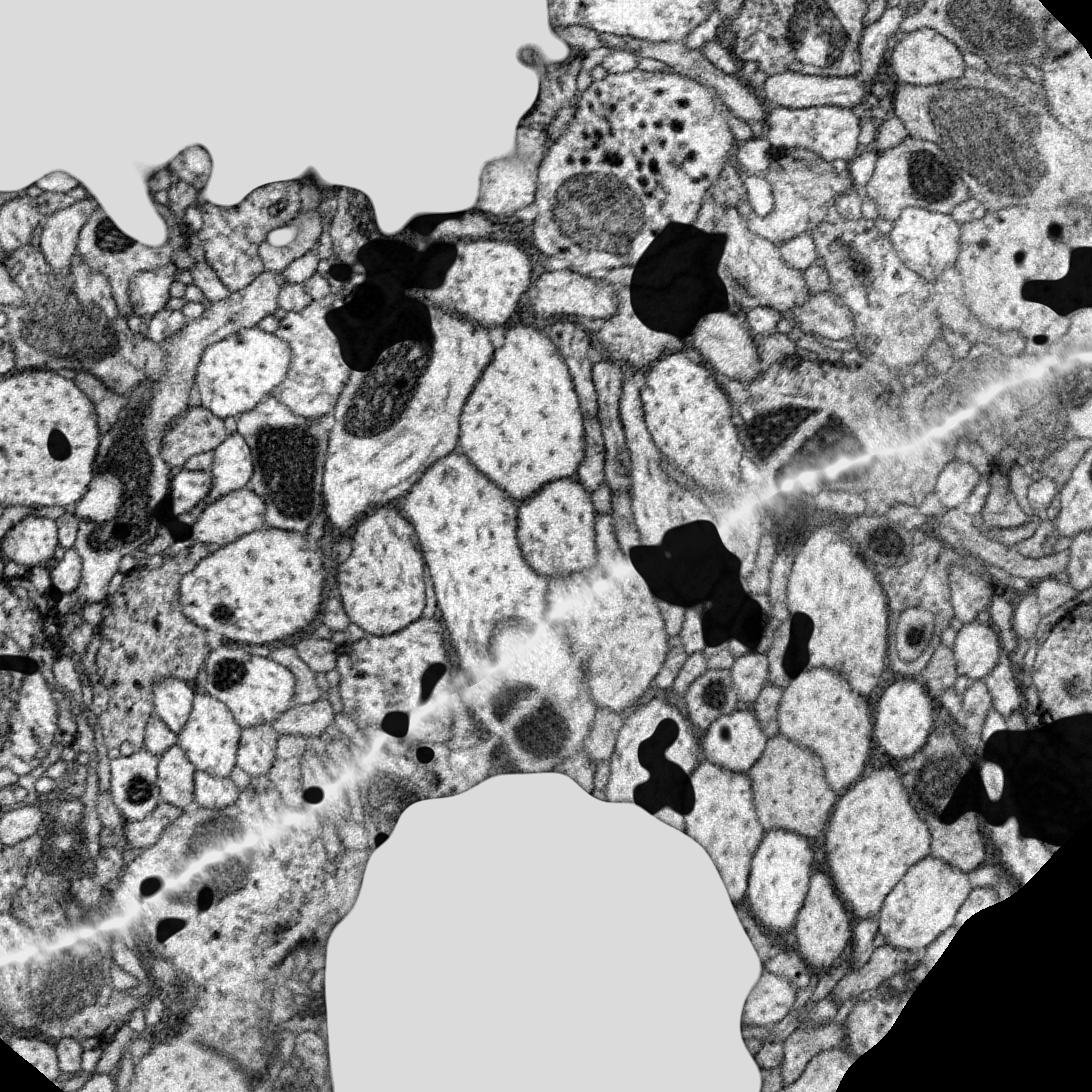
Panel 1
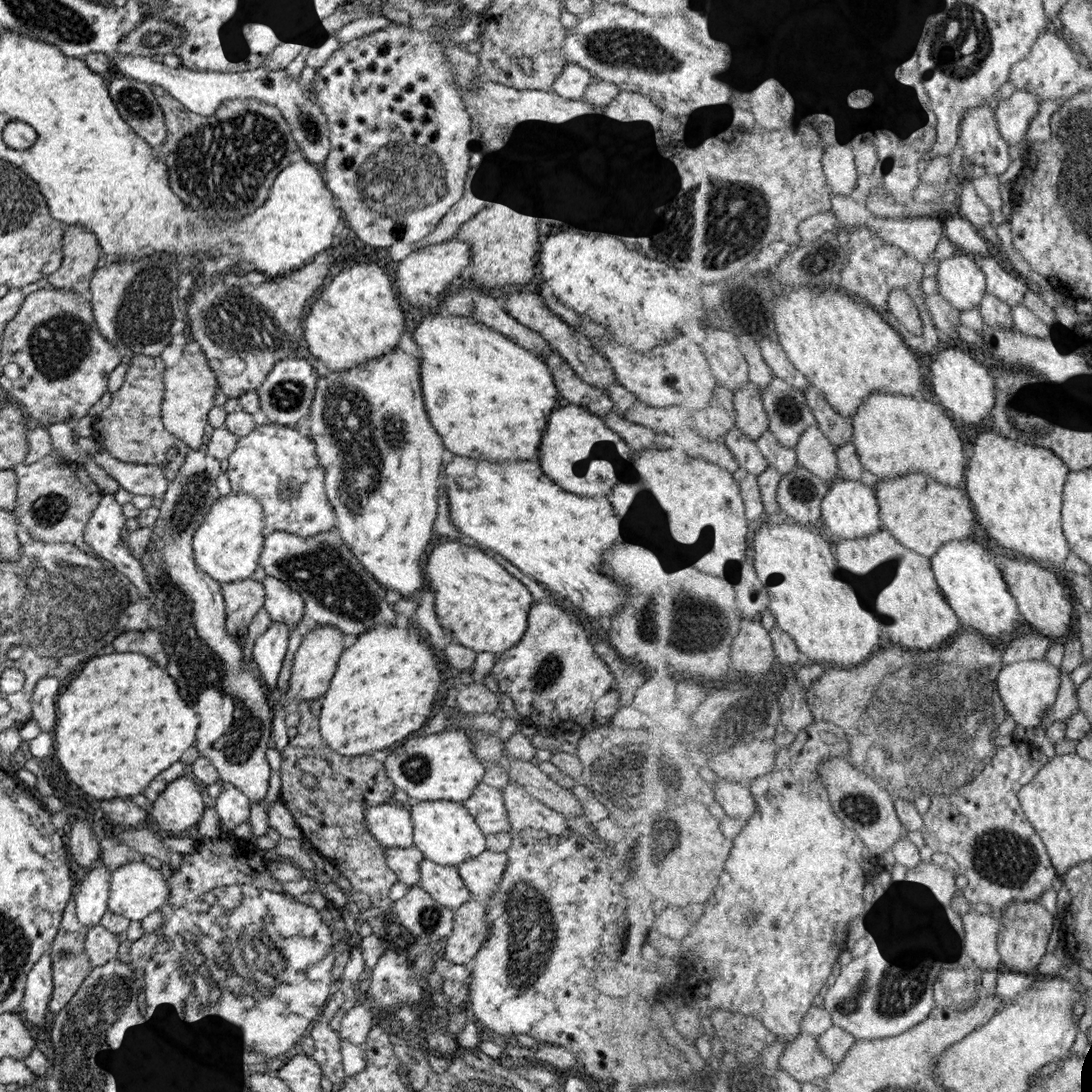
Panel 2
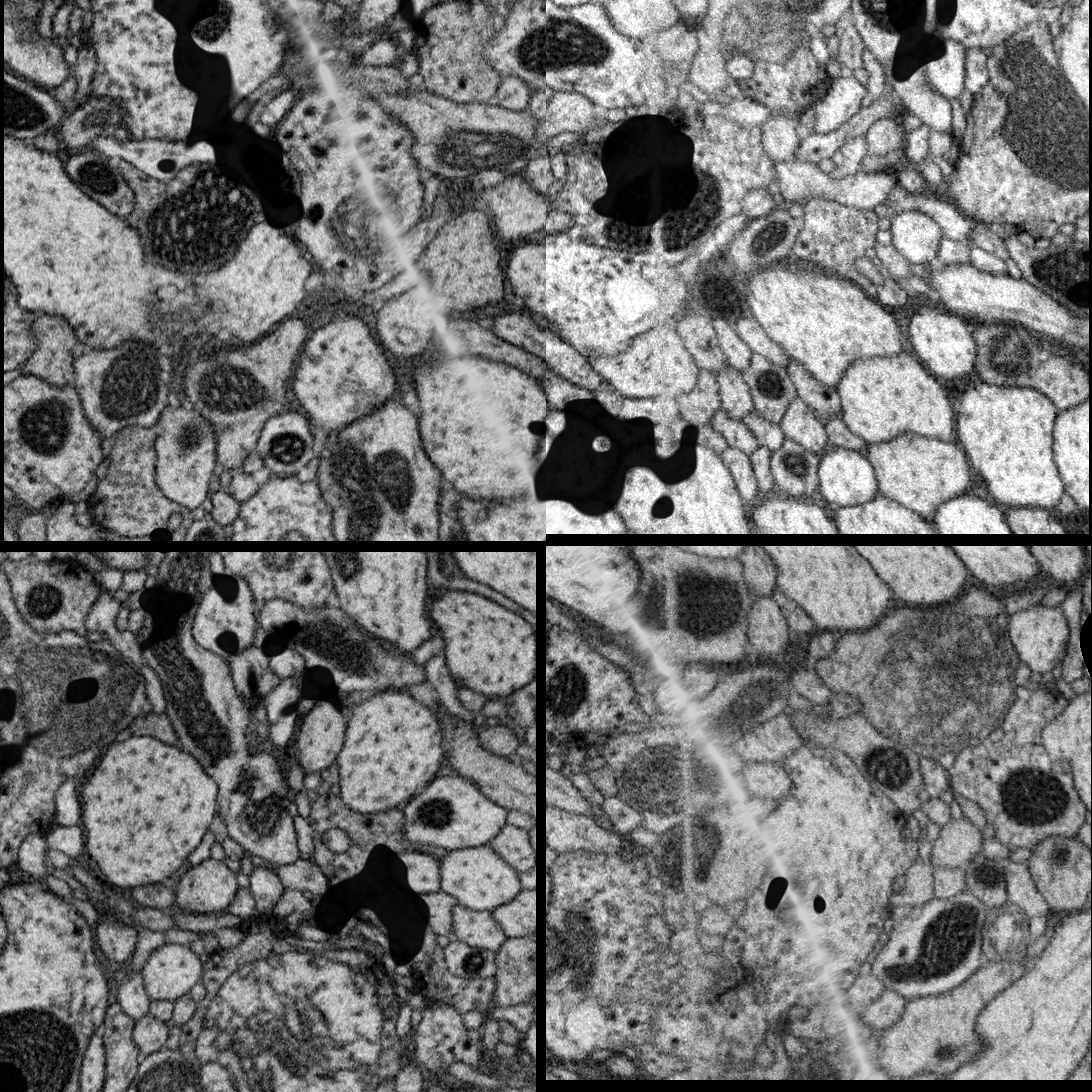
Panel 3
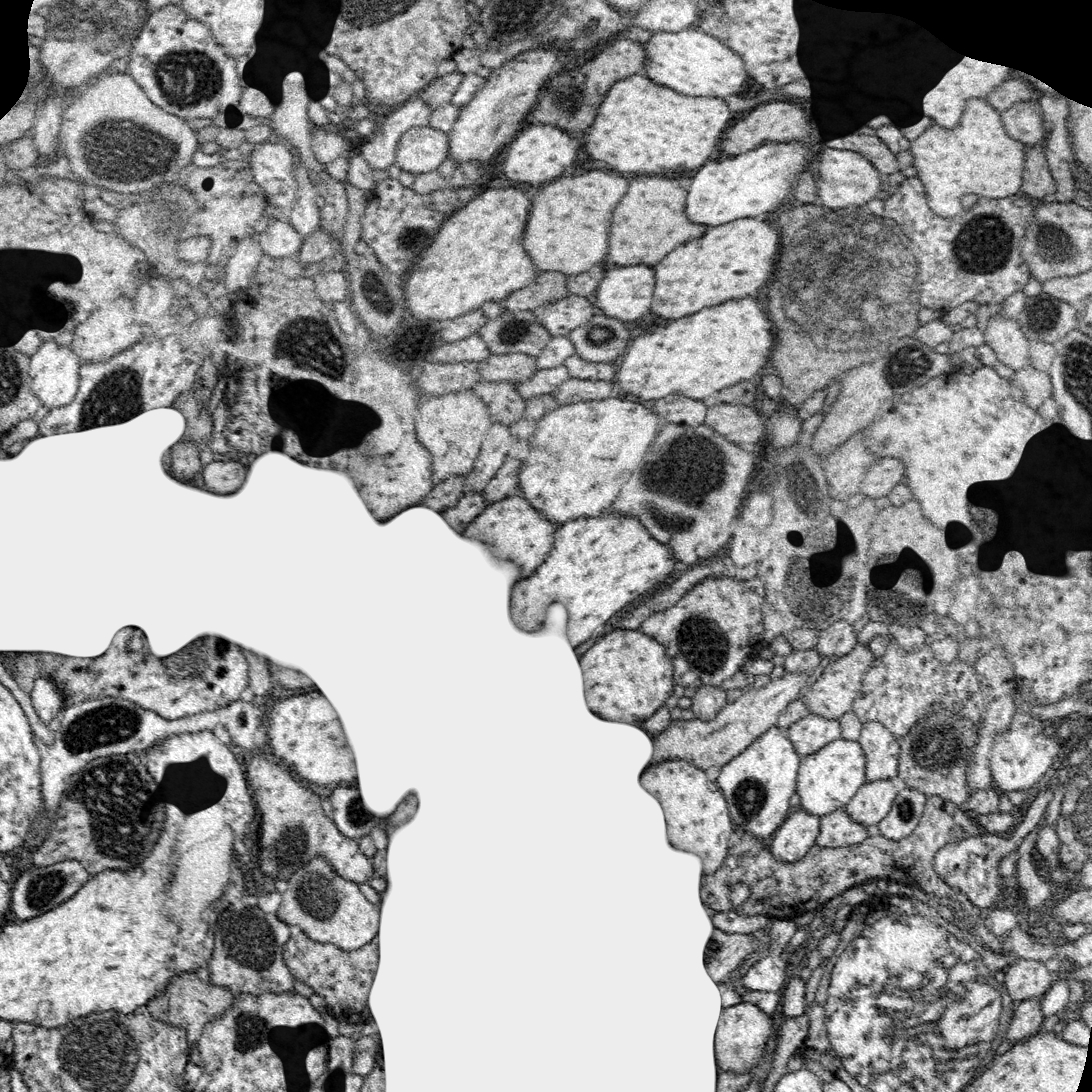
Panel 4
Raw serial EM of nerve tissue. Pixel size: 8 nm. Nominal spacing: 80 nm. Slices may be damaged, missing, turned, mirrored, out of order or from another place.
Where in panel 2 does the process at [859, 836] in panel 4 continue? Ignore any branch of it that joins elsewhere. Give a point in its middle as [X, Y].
[405, 863]

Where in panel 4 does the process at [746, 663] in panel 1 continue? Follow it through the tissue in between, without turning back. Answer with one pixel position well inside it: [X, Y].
[560, 316]

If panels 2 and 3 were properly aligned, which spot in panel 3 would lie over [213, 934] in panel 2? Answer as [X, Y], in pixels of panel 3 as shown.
[262, 1004]

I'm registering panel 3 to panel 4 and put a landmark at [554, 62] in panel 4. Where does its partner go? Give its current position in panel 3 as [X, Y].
[1039, 330]

